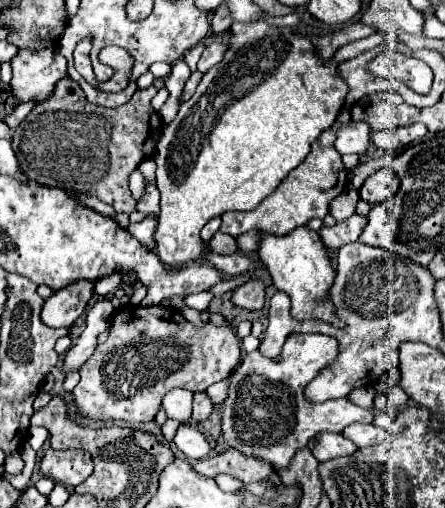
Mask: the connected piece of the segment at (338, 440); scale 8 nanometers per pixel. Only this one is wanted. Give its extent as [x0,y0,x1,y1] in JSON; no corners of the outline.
[308,432,356,462]

